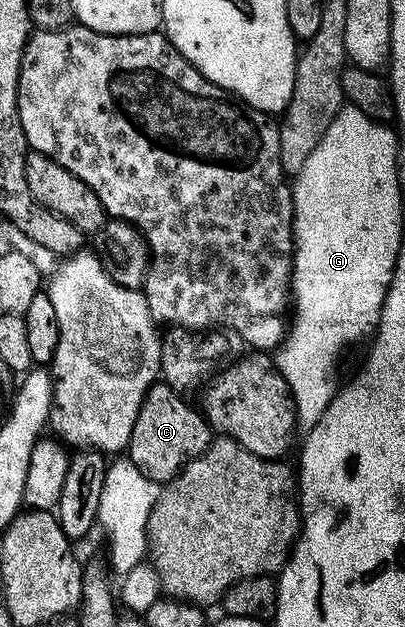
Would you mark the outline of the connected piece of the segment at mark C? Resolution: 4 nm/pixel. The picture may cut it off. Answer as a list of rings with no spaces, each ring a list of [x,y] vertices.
[[[154,386],[143,398],[135,428],[131,430],[127,457],[149,480],[168,482],[193,461],[196,456],[209,449],[215,433],[196,407],[187,404],[171,388]]]

